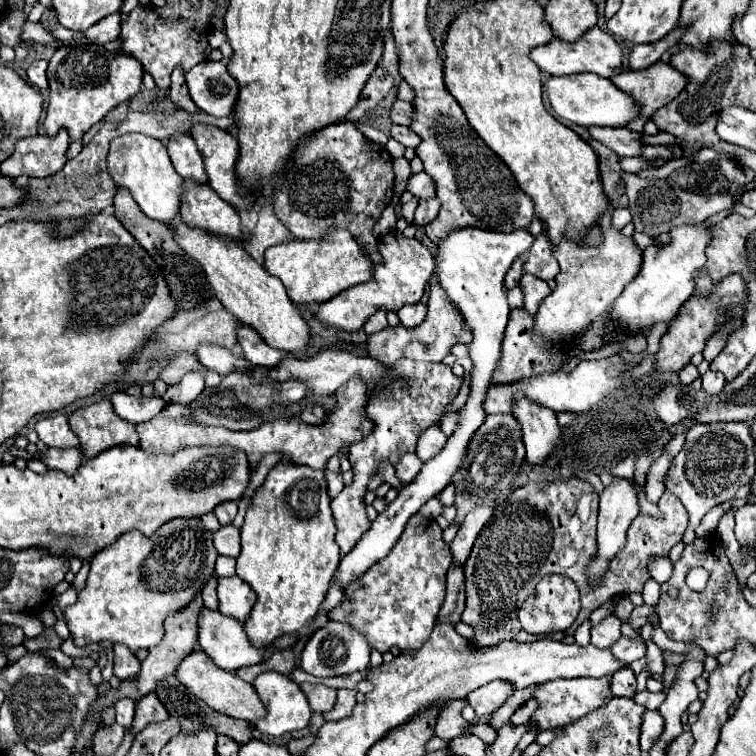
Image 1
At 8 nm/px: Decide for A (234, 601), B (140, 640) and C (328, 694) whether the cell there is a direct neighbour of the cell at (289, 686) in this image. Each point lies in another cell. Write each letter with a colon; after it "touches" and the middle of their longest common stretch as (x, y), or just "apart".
A: apart
B: apart
C: touches (307, 697)

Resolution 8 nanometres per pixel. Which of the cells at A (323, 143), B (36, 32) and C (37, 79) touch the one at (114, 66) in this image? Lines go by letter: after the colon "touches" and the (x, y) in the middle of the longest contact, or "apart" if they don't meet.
A: apart
B: touches (60, 46)
C: touches (46, 75)

